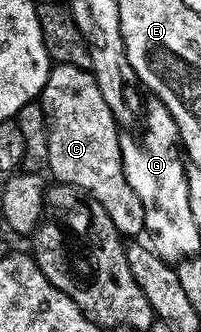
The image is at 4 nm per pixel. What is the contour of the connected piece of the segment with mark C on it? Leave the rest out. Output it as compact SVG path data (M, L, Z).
M58 63L49 72L49 80L41 90L39 102L45 114L49 130L48 170L53 170L53 179L69 183L87 192L103 209L115 225L118 235L137 237L145 231L143 205L127 185L123 173L121 137L115 117L103 99L92 70L77 67L74 63Z

